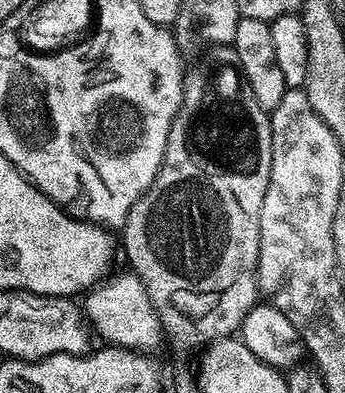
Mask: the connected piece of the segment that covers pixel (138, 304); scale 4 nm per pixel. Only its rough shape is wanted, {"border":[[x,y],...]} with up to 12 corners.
{"border":[[136,274],[88,291],[83,313],[110,346],[149,348],[157,313]]}

